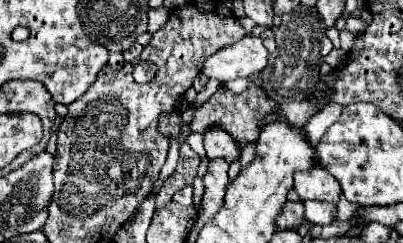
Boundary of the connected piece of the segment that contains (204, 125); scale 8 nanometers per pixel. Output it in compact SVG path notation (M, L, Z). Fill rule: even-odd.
M251 83L245 92L241 94L233 94L231 90L223 90L219 88L213 98L209 98L207 102L203 102L201 106L197 106L197 112L195 112L195 120L191 124L191 132L205 132L209 126L213 124L221 124L225 126L225 130L231 132L231 136L235 140L241 142L241 146L245 146L247 142L255 142L257 140L257 134L261 128L257 128L257 124L261 122L261 118L265 118L267 114L271 114L271 110L275 110L275 102L257 86L257 84Z

